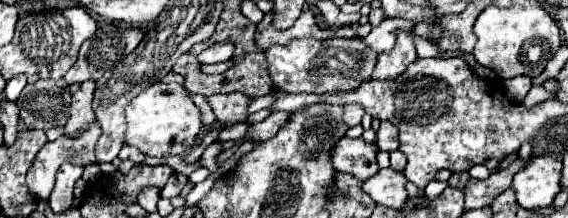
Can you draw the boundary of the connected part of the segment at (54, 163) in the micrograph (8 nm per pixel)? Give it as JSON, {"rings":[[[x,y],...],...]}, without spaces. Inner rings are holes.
{"rings":[[[94,122],[90,128],[78,132],[78,136],[60,136],[58,140],[44,144],[26,176],[26,184],[36,200],[46,200],[50,196],[56,172],[66,160],[78,160],[82,168],[96,164],[94,148],[100,134],[102,130],[98,128],[98,122]]]}

